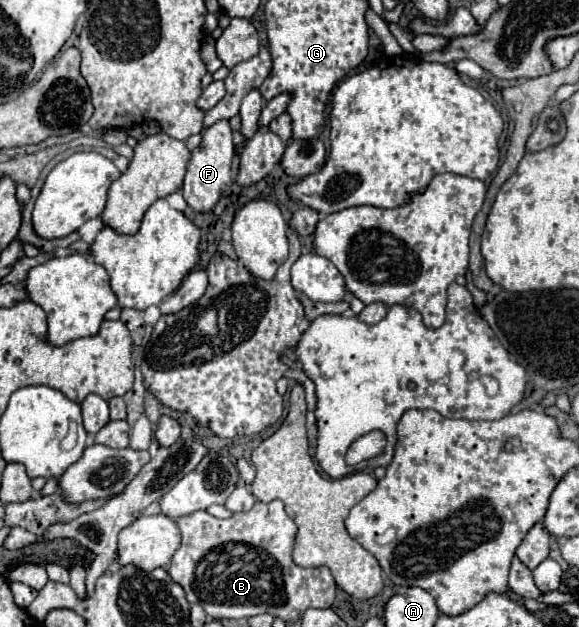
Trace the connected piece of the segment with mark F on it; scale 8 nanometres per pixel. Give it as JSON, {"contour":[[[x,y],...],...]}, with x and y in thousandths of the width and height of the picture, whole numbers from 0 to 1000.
{"contour":[[[378,191],[368,201],[358,201],[351,211],[347,230],[333,239],[330,255],[323,262],[323,278],[316,287],[316,313],[323,325],[340,335],[340,338],[361,338],[382,309],[396,300],[399,293],[399,252],[402,252],[402,223],[399,223],[399,204],[392,191]]]}

